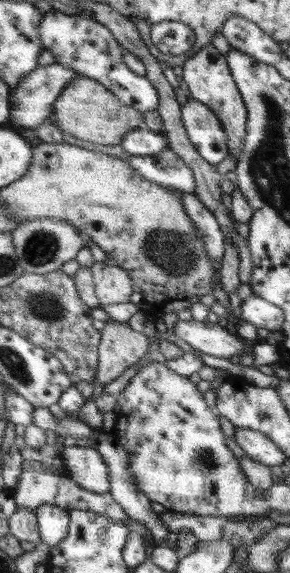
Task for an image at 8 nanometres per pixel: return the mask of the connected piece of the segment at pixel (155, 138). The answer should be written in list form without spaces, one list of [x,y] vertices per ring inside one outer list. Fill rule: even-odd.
[[[147,126],[138,127],[130,132],[120,143],[120,147],[130,155],[153,156],[169,149],[165,134],[156,134]]]

